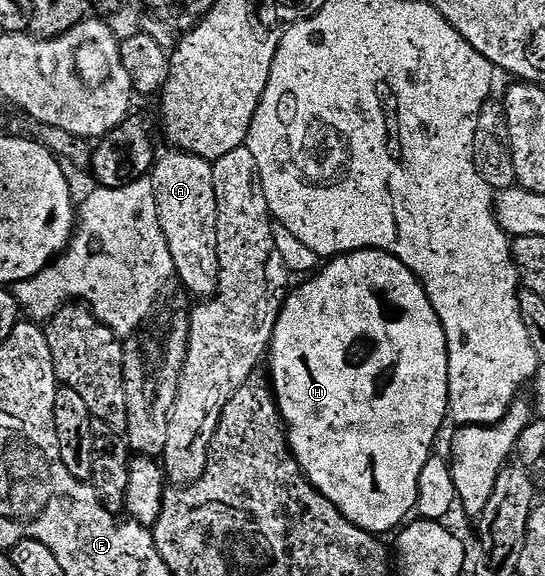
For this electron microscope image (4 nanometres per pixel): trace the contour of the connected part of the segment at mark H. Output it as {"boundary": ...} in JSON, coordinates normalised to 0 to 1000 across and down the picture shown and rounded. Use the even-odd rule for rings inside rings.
{"boundary":[[[666,431],[662,438],[633,438],[629,444],[611,444],[602,458],[578,476],[567,477],[552,500],[538,498],[527,509],[521,533],[499,575],[499,594],[488,613],[488,632],[499,637],[495,665],[506,682],[506,703],[514,708],[514,726],[528,752],[528,773],[536,778],[547,809],[558,828],[600,865],[650,913],[684,927],[717,925],[732,918],[758,894],[763,866],[769,863],[769,823],[789,790],[785,771],[800,764],[815,727],[824,727],[822,714],[822,602],[811,559],[789,531],[789,517],[772,497],[771,484],[752,470],[730,446],[701,438],[694,431]]]}

